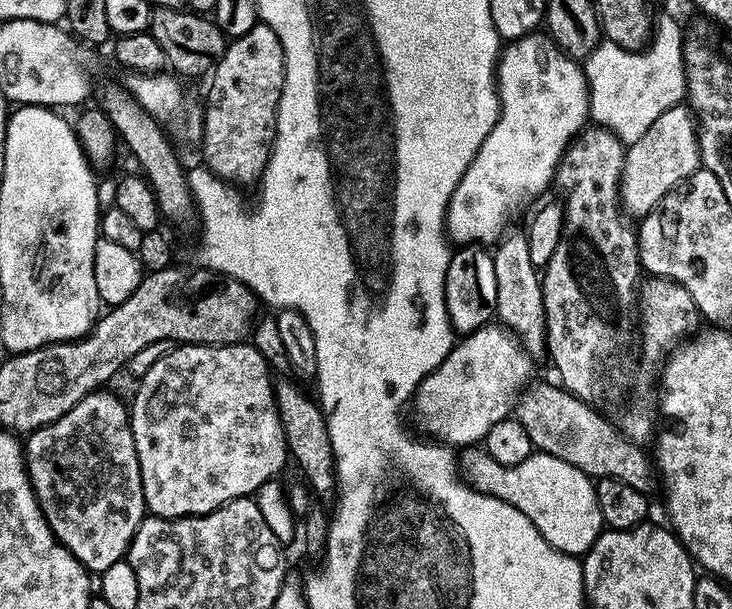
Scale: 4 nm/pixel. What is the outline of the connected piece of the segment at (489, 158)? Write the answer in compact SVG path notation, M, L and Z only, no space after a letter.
M547 34L527 36L503 49L498 91L498 122L448 207L446 235L456 246L495 245L509 231L512 215L553 187L560 163L590 120L591 90L585 69Z

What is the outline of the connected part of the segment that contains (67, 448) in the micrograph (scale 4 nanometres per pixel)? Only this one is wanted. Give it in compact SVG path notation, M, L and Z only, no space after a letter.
M93 392L58 422L31 433L25 443L28 476L47 524L60 544L66 546L89 573L98 576L127 557L141 522L148 516L131 415L126 404L107 392Z

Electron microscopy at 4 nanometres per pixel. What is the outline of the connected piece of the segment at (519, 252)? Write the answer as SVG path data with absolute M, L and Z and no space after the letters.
M509 231L495 249L496 273L498 274L498 306L496 315L499 323L513 336L519 338L529 353L543 353L548 346L548 319L544 305L544 286L541 273L530 258L530 242L527 231Z

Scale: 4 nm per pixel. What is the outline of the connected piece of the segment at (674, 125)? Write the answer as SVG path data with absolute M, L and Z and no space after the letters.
M677 105L662 114L646 135L627 149L621 203L623 211L629 217L651 217L673 189L687 183L701 169L701 139L693 118L695 120L689 107Z

